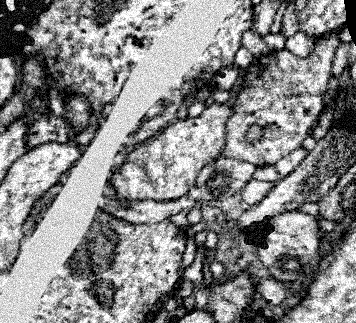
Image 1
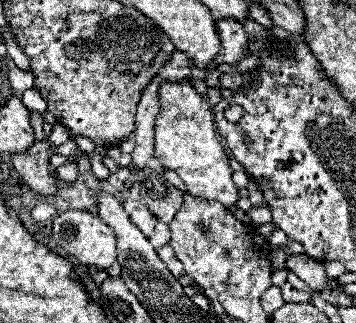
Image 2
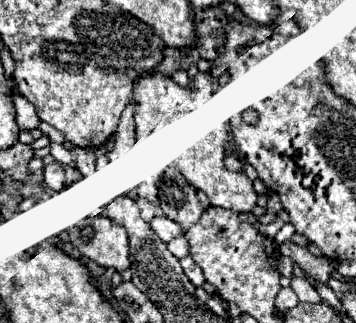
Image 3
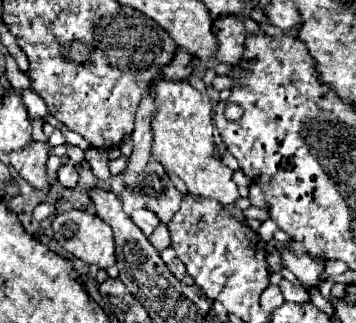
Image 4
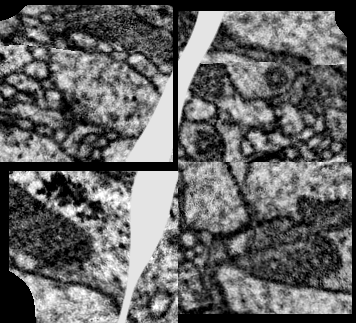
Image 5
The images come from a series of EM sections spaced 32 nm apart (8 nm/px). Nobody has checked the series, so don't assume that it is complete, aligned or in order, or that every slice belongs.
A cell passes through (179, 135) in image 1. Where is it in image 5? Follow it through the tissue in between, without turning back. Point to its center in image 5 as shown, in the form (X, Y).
(209, 198)

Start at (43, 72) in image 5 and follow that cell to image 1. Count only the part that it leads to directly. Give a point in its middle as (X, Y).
(301, 43)

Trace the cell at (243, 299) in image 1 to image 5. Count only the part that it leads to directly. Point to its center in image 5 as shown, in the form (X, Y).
(342, 125)

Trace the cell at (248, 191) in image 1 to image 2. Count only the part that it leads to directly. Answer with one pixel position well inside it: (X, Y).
(142, 218)

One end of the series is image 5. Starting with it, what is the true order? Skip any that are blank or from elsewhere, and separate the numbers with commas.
5, 3, 4, 2, 1

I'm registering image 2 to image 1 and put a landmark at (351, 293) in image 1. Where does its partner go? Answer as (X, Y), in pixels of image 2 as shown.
(30, 284)

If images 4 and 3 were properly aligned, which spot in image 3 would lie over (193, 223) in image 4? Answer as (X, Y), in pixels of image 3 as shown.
(213, 234)

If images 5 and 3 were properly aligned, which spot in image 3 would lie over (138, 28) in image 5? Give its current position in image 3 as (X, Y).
(163, 300)

